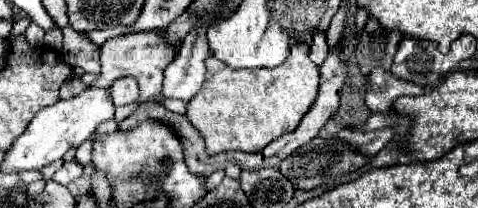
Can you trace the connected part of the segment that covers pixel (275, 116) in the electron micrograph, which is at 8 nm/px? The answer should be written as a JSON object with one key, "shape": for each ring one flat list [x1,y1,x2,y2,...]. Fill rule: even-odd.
{"shape":[[296,44,290,50,290,56,286,62,282,62,278,68,244,68,244,70,232,70,224,62,220,62,214,56,206,58,206,80,200,92,188,102,186,116,190,124,202,134,206,142,208,154,228,152,228,150,240,150,240,152,258,152,264,146,268,146,272,140,280,138,282,134,294,132,302,120,302,116,308,112,312,102,318,94,318,66,308,60,308,46]]}

